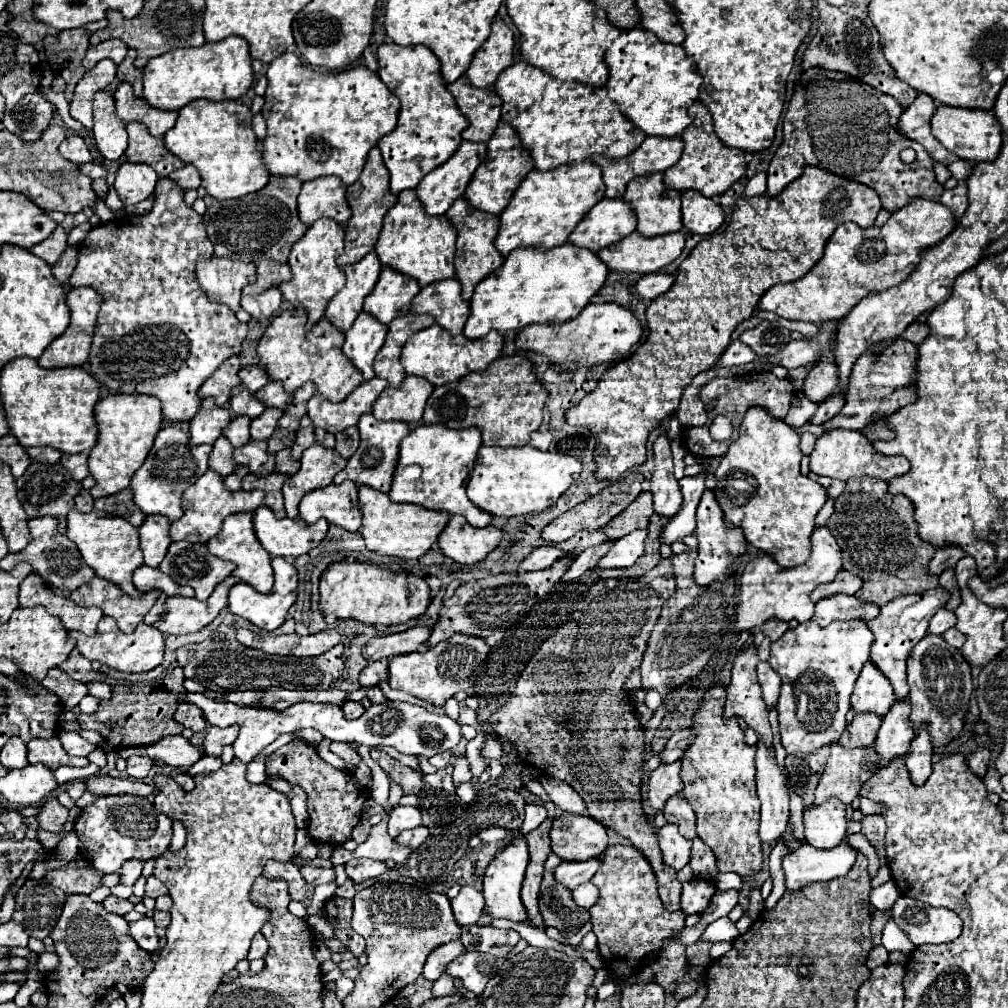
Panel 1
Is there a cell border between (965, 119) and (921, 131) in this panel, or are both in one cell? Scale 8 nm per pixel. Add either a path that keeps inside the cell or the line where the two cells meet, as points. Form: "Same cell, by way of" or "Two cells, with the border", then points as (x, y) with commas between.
Two cells, with the border (938, 106), (937, 111), (931, 118), (933, 136), (947, 150), (956, 154), (958, 159)

